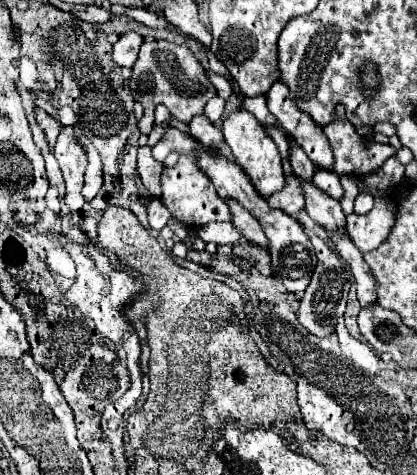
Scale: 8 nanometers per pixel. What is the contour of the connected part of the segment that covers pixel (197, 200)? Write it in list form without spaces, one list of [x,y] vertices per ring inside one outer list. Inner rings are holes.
[[[180,157],[174,167],[164,167],[162,171],[162,195],[160,201],[168,211],[188,227],[202,227],[210,221],[230,221],[230,211],[224,201],[220,201],[214,185],[196,167],[194,157]]]

